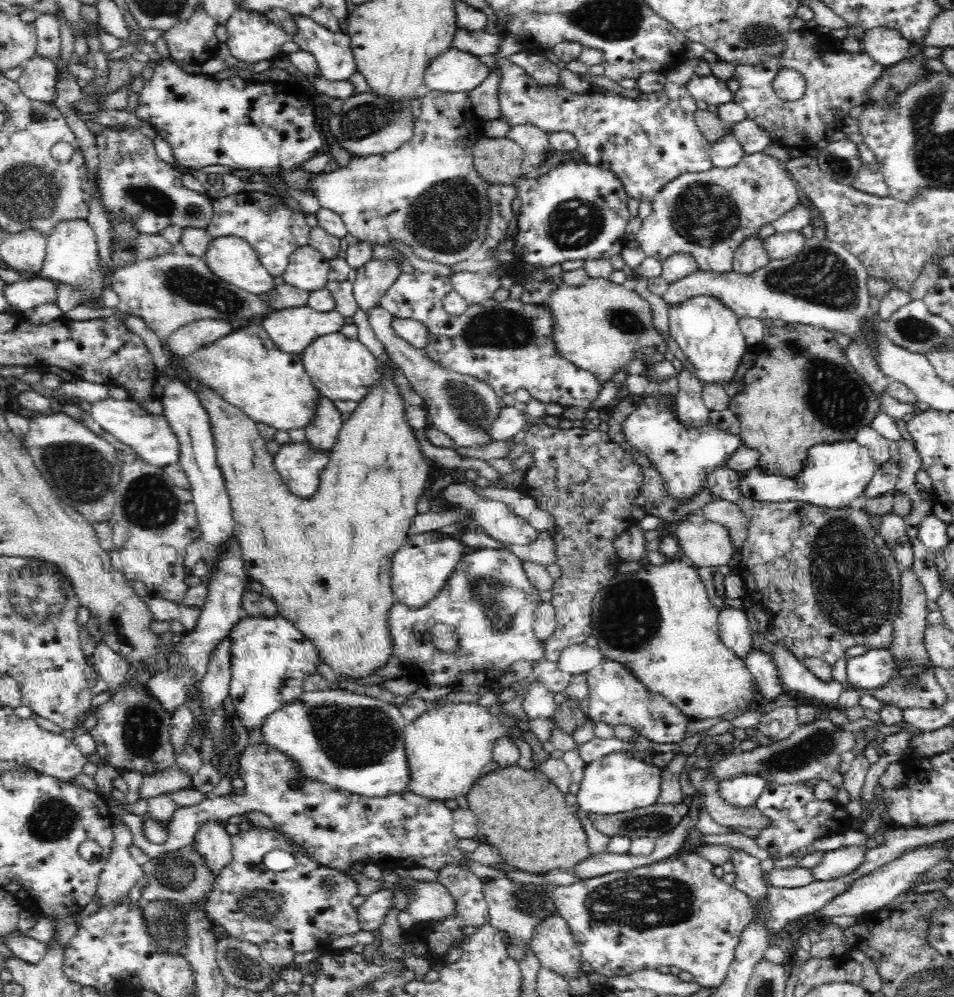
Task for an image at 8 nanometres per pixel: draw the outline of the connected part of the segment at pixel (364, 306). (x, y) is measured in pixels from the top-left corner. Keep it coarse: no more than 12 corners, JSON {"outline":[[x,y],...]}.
{"outline":[[373,258],[357,269],[353,295],[368,312],[401,275],[397,260]]}

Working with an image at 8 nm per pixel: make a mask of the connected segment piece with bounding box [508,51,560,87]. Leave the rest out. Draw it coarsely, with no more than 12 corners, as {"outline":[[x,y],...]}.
{"outline":[[523,51],[508,57],[536,85],[557,85],[560,67]]}

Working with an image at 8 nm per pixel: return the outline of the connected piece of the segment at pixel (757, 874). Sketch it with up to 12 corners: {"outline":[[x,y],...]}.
{"outline":[[742,850],[730,858],[735,888],[760,905],[769,887],[761,861]]}

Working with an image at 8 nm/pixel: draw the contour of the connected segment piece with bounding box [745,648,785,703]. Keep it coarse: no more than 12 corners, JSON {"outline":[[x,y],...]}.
{"outline":[[750,649],[745,658],[756,690],[765,703],[776,700],[782,688],[768,649]]}

